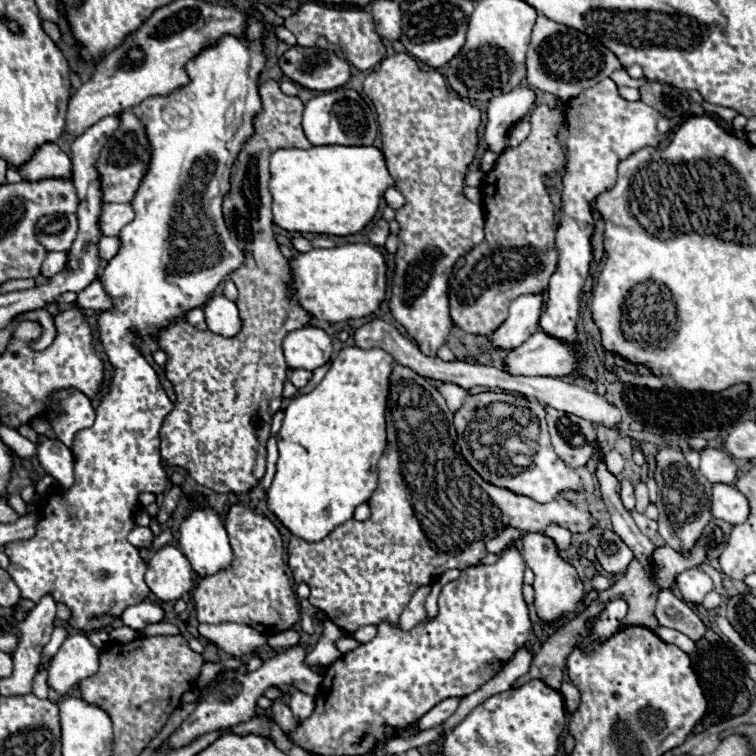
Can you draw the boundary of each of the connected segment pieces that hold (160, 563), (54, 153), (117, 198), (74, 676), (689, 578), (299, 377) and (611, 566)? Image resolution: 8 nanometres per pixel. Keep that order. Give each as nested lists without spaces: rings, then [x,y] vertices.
[[[172,544],[160,548],[148,562],[146,584],[162,602],[182,598],[194,586],[194,572],[186,556]]]
[[[44,144],[36,150],[36,154],[20,168],[22,178],[26,180],[46,180],[46,178],[72,178],[72,164],[66,152],[58,148],[58,144]]]
[[[130,110],[122,112],[118,130],[108,138],[108,142],[104,144],[104,148],[100,152],[100,158],[96,162],[96,168],[102,178],[102,192],[104,192],[102,200],[104,202],[132,202],[148,172],[150,158],[152,158],[152,146],[148,144],[146,130],[140,124],[138,116]]]
[[[70,634],[50,662],[48,686],[66,694],[74,684],[98,672],[100,650],[88,640],[86,634]]]
[[[692,568],[692,570],[684,570],[678,578],[676,578],[678,590],[682,594],[682,598],[690,604],[702,604],[704,596],[714,588],[712,578],[700,570],[700,568]]]
[[[292,370],[292,374],[290,374],[290,382],[292,382],[298,390],[304,388],[310,378],[312,378],[312,372],[308,372],[308,370]]]
[[[604,530],[602,538],[600,538],[600,546],[596,550],[596,558],[600,562],[600,566],[608,572],[608,574],[622,574],[630,560],[634,558],[632,550],[620,540],[620,536],[616,532]]]

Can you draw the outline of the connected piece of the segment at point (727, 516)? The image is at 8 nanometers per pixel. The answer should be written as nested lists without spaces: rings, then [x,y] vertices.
[[[716,484],[712,488],[712,516],[728,524],[742,524],[748,518],[748,500],[730,484]]]

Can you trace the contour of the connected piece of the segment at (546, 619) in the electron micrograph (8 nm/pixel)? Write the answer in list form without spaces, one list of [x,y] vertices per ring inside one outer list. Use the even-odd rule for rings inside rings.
[[[528,532],[524,538],[522,538],[522,548],[520,548],[522,556],[524,556],[524,562],[526,566],[534,572],[534,594],[536,594],[536,600],[534,600],[534,606],[536,606],[536,612],[538,616],[542,618],[544,624],[552,624],[556,622],[558,618],[564,618],[566,614],[574,612],[576,606],[580,604],[580,600],[584,598],[584,586],[576,574],[576,570],[564,560],[558,556],[558,548],[554,544],[552,538],[544,536],[544,534],[536,534],[536,532]]]

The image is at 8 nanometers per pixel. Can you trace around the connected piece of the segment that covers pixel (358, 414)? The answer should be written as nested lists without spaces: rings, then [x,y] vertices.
[[[348,346],[348,348],[342,348],[338,352],[338,356],[332,360],[332,368],[330,372],[324,376],[324,380],[308,394],[298,394],[294,396],[288,406],[286,406],[286,412],[284,412],[284,422],[282,422],[282,428],[280,428],[280,434],[278,434],[278,462],[276,462],[276,476],[272,480],[272,486],[268,490],[268,508],[278,516],[278,520],[282,520],[282,524],[298,538],[304,538],[304,540],[322,540],[326,534],[330,534],[336,526],[340,526],[342,522],[350,520],[352,514],[354,514],[354,508],[360,506],[362,502],[368,502],[372,492],[376,490],[378,486],[378,476],[376,476],[376,464],[380,460],[380,456],[384,454],[384,448],[386,448],[386,400],[388,400],[388,388],[390,388],[390,380],[388,376],[392,374],[392,368],[394,368],[396,360],[392,354],[384,352],[382,348],[370,348],[370,350],[364,350],[364,348],[356,348],[356,346]]]

